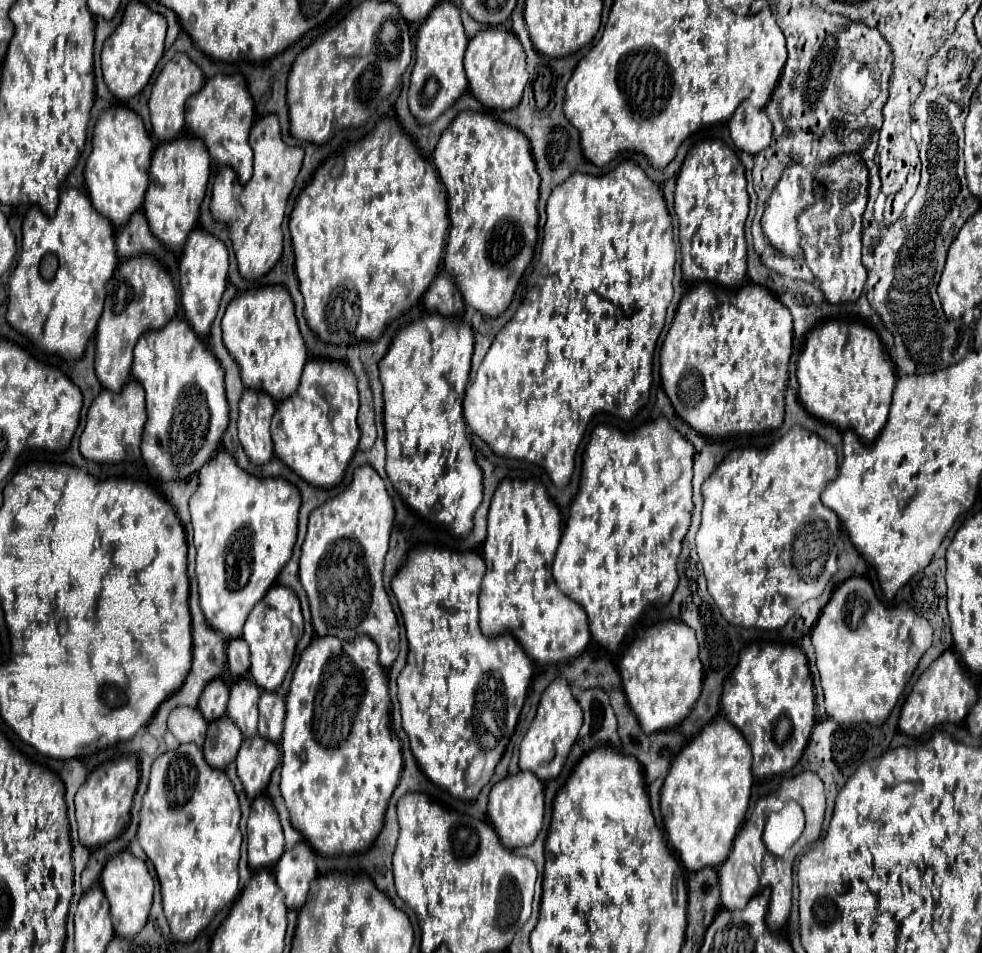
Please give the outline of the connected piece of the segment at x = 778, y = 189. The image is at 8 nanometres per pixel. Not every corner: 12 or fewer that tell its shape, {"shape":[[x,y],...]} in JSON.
{"shape":[[789,163],[767,201],[763,231],[801,253],[795,217],[813,203],[811,171]]}

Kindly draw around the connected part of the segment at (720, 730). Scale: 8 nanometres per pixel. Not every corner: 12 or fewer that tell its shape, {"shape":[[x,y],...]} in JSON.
{"shape":[[715,717],[661,787],[687,871],[719,867],[751,797],[745,737]]}

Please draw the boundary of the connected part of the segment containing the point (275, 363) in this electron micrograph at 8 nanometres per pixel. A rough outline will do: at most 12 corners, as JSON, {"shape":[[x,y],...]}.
{"shape":[[283,285],[237,293],[223,343],[245,387],[297,391],[307,349]]}

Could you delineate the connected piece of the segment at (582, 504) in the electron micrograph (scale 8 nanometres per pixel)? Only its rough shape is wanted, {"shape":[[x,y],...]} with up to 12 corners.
{"shape":[[591,433],[553,561],[593,639],[667,603],[693,445]]}

